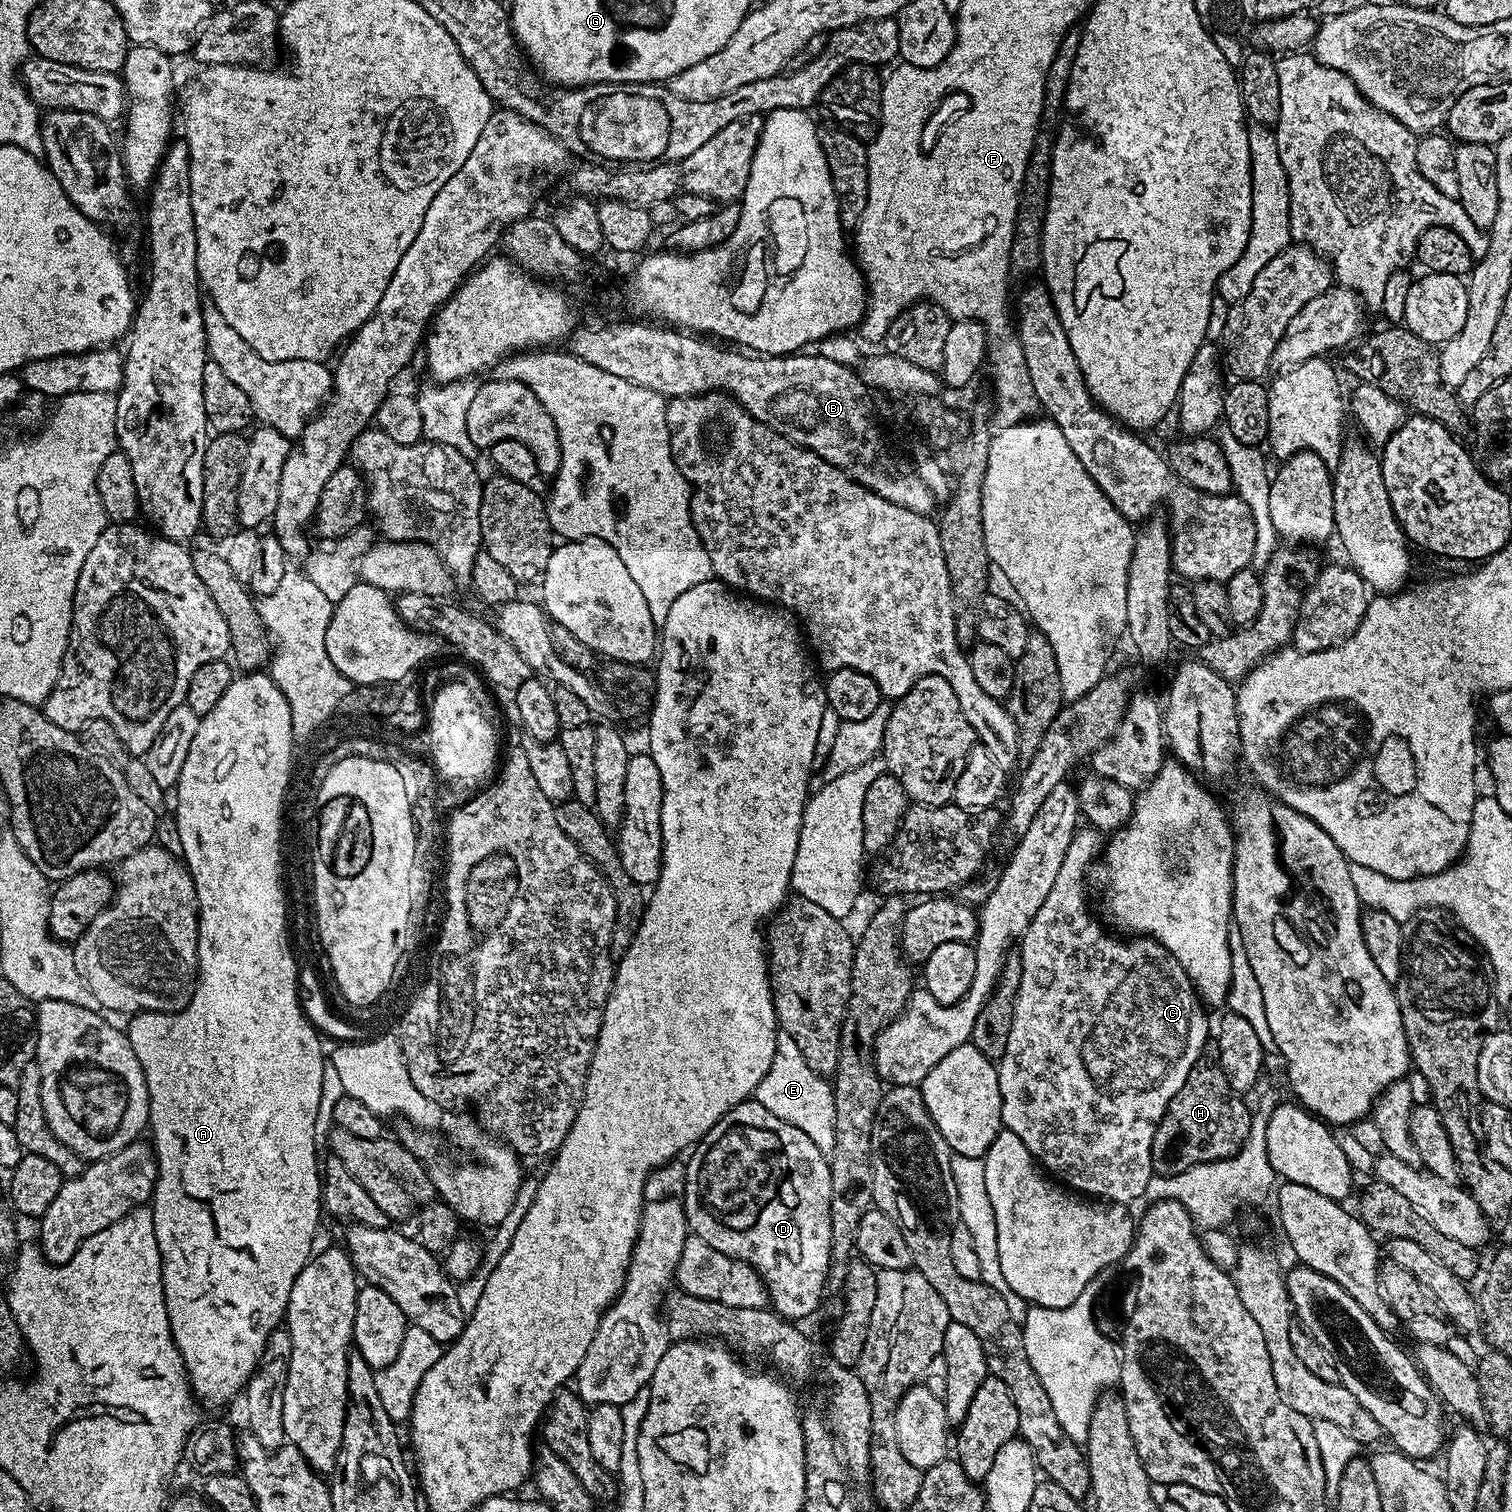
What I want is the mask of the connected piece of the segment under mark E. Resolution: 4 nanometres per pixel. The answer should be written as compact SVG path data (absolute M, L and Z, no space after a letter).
M782 1031L776 1033L776 1049L774 1062L770 1062L770 1070L766 1070L766 1078L758 1082L754 1093L755 1100L770 1114L778 1114L790 1126L798 1126L826 1154L834 1150L834 1094L832 1085L825 1077L818 1075L810 1066L806 1066L806 1058L802 1058L802 1050L794 1043L790 1034Z

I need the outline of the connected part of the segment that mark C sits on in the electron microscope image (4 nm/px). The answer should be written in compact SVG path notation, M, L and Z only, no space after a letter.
M1091 826L1077 827L1074 838L1070 842L1070 850L1066 850L1066 858L1062 858L1058 878L1054 878L1054 886L1050 886L1050 894L1046 894L1046 902L1038 906L1038 914L1034 914L1030 926L1024 931L1019 941L1022 982L1018 986L1018 1002L1014 1006L1014 1026L1010 1026L1010 1042L1006 1042L1006 1054L1002 1054L1002 1058L998 1061L1000 1093L1002 1094L1002 1124L1007 1131L1018 1134L1018 1138L1022 1138L1030 1154L1035 1156L1037 1161L1057 1181L1063 1182L1069 1189L1088 1198L1131 1205L1132 1200L1138 1198L1140 1200L1145 1195L1147 1183L1154 1175L1152 1147L1156 1128L1164 1117L1164 1112L1168 1109L1168 1104L1174 1098L1174 1094L1182 1090L1194 1062L1198 1062L1198 1058L1209 1043L1210 1028L1208 1032L1207 1016L1209 1013L1197 994L1192 980L1186 974L1186 970L1182 970L1178 958L1174 958L1174 954L1166 950L1166 946L1162 946L1157 940L1143 934L1135 938L1124 938L1128 940L1119 940L1118 937L1111 936L1092 917L1092 912L1088 909L1088 888L1084 885L1084 871L1095 860L1097 863L1102 852L1102 840L1100 844L1100 839L1102 836L1097 829Z

